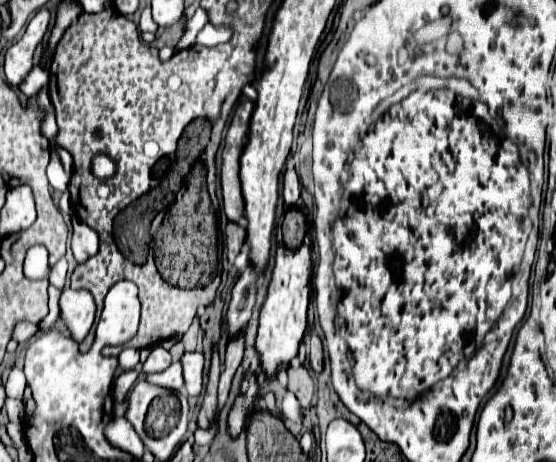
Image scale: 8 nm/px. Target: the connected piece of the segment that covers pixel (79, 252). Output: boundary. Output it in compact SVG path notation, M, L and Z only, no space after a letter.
M77 216L72 218L72 252L78 264L92 258L100 248L100 236L96 230L84 224Z

